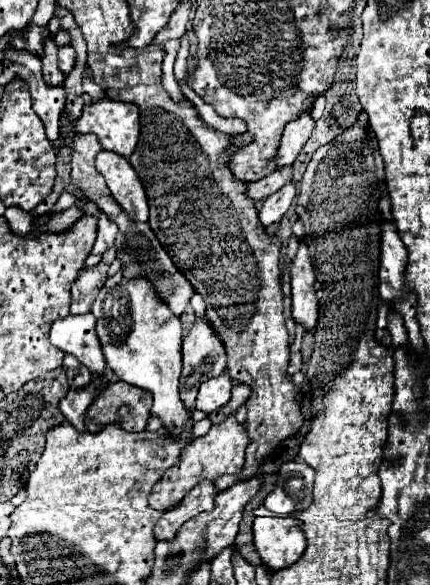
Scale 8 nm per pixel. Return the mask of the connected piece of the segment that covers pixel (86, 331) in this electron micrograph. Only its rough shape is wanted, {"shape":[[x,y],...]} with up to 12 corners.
{"shape":[[94,316],[52,324],[50,342],[78,358],[96,378],[106,362]]}

